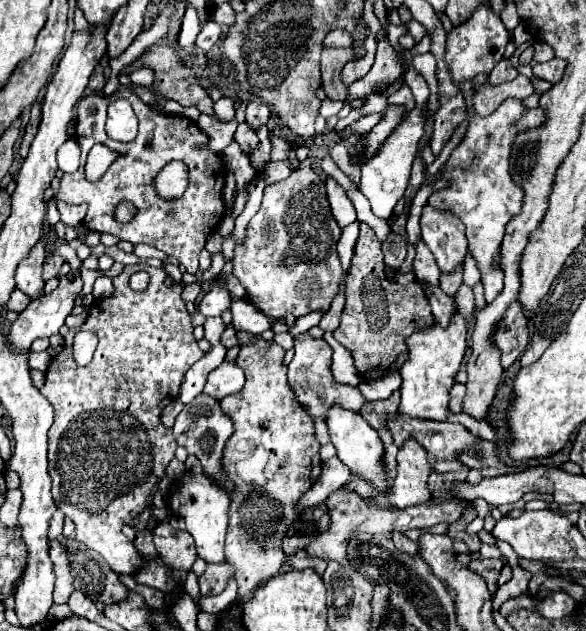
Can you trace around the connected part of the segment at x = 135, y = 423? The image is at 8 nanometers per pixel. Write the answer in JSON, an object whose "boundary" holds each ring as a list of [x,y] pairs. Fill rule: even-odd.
{"boundary":[[[125,266],[123,272],[113,278],[113,294],[109,298],[95,300],[85,324],[67,332],[63,350],[51,356],[45,372],[45,384],[39,388],[55,408],[55,422],[49,430],[49,472],[53,480],[53,500],[57,508],[73,520],[75,538],[99,552],[117,574],[133,574],[143,562],[133,542],[123,536],[121,526],[133,522],[135,512],[137,528],[145,528],[151,518],[151,496],[157,492],[157,484],[177,448],[173,432],[161,424],[161,412],[177,398],[185,372],[203,356],[197,340],[191,334],[193,326],[185,302],[181,300],[181,286],[167,286],[165,270],[147,266],[145,272],[151,276],[147,290],[133,292],[129,288],[129,278],[133,272],[139,272],[139,268]],[[77,330],[89,330],[99,338],[95,356],[87,366],[77,366],[71,358],[71,344]]]}

